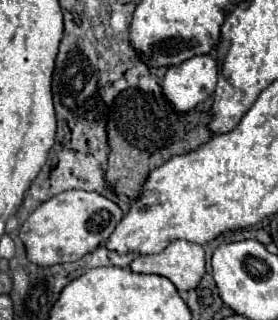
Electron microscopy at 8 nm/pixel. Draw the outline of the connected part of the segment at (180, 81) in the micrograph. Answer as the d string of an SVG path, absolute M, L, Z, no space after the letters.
M194 56L166 70L162 94L178 114L186 114L214 94L216 80L216 62L210 56Z

